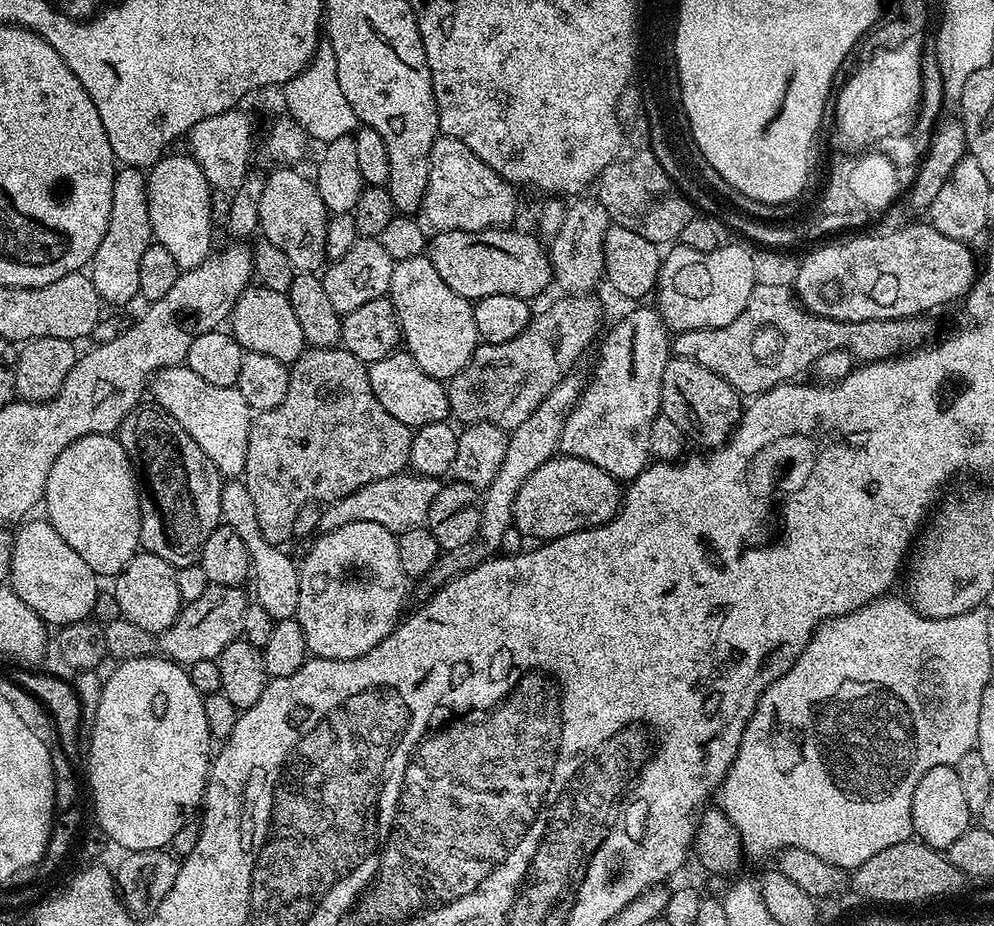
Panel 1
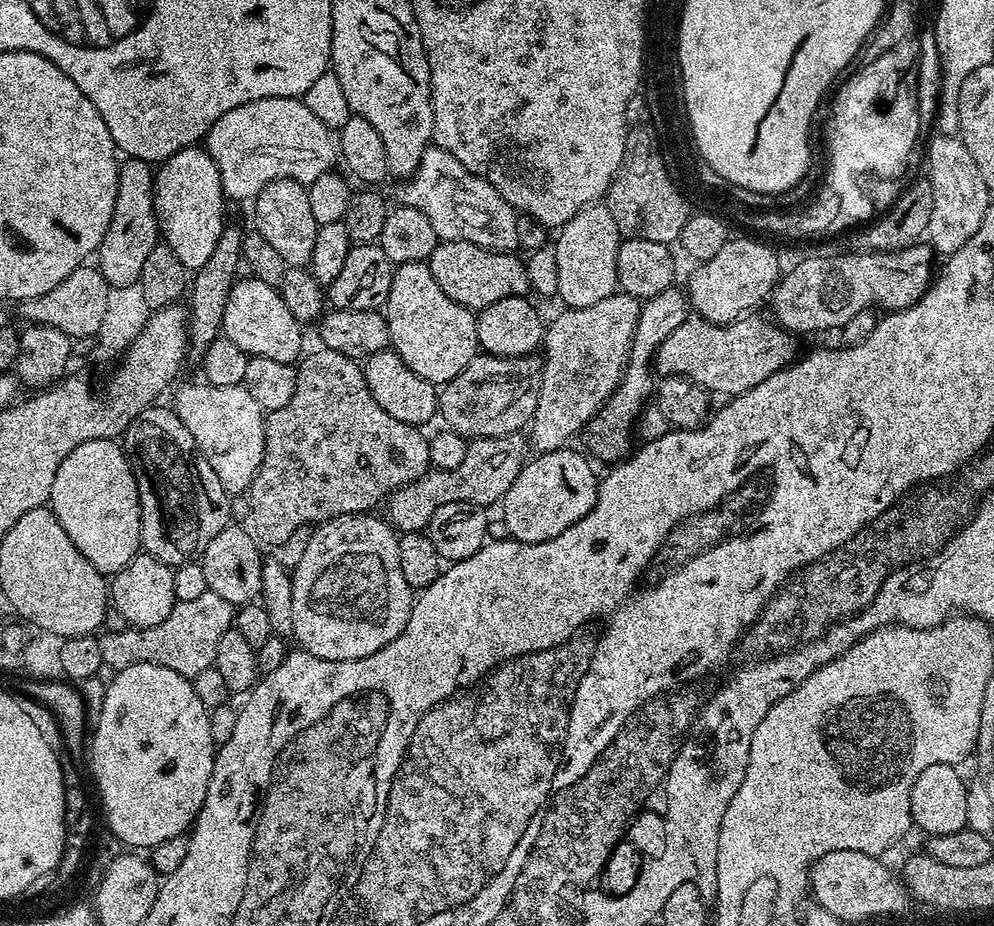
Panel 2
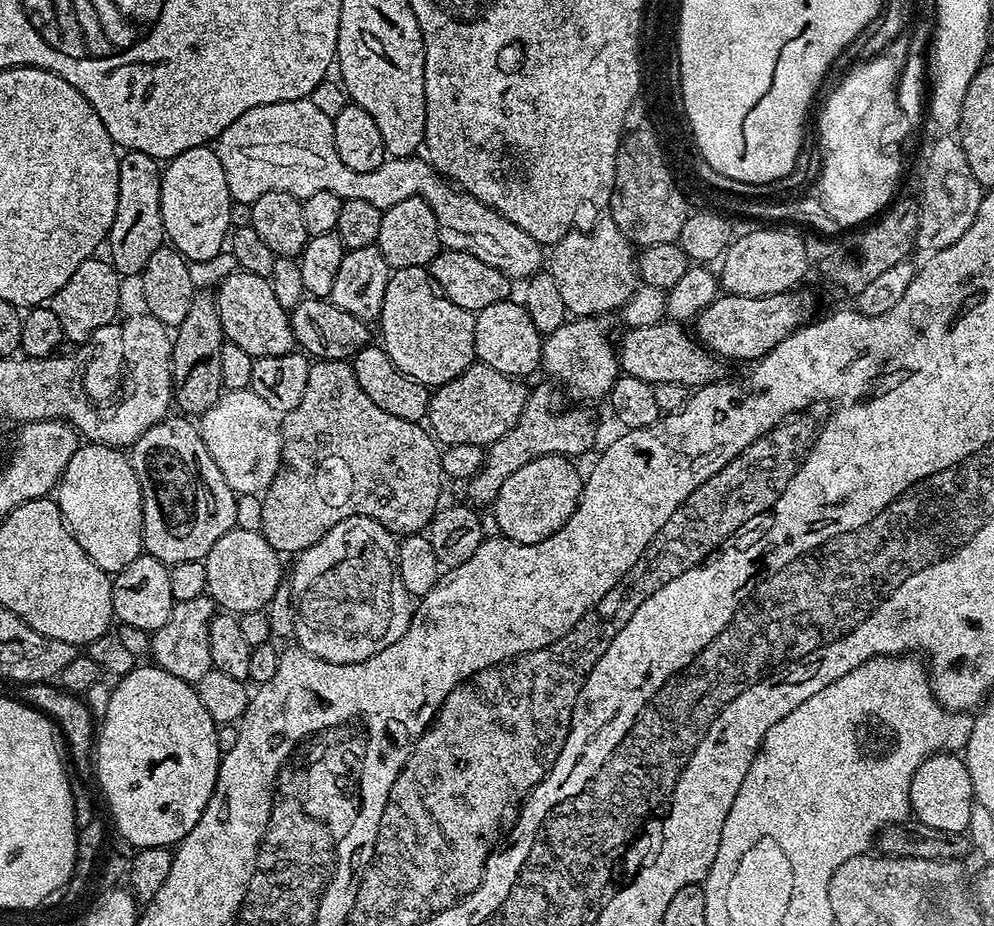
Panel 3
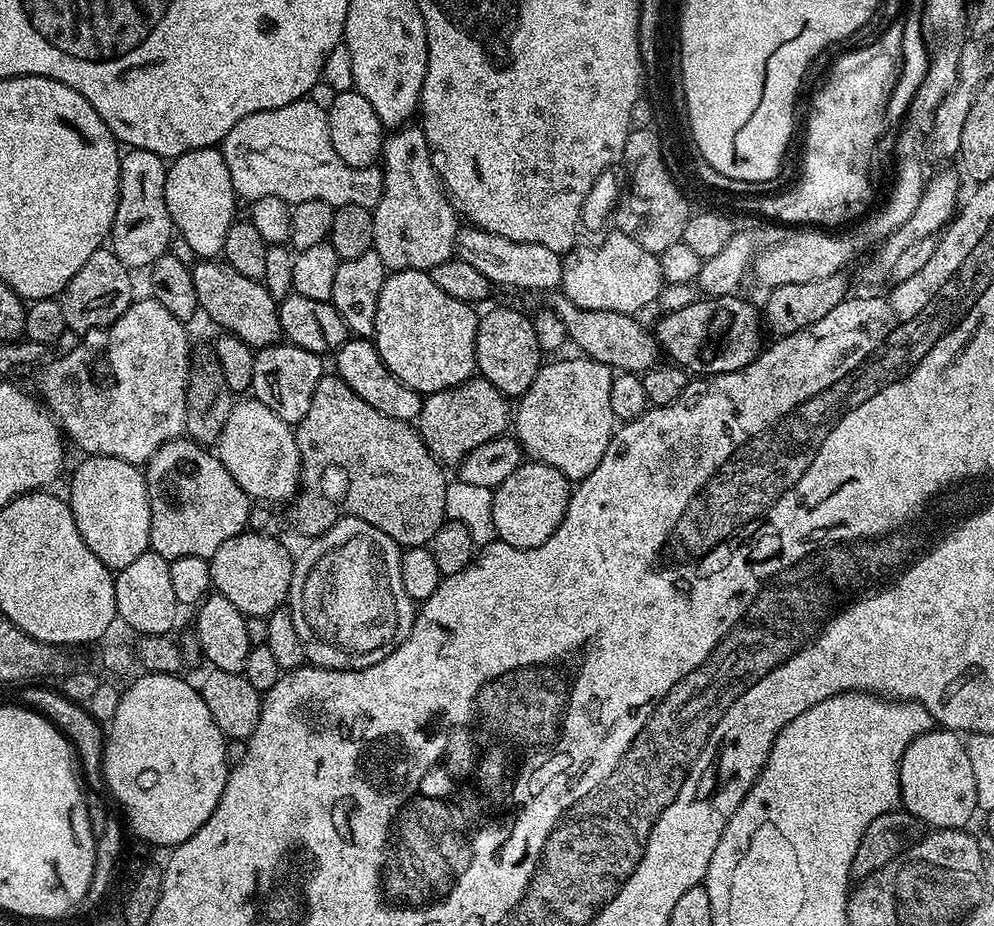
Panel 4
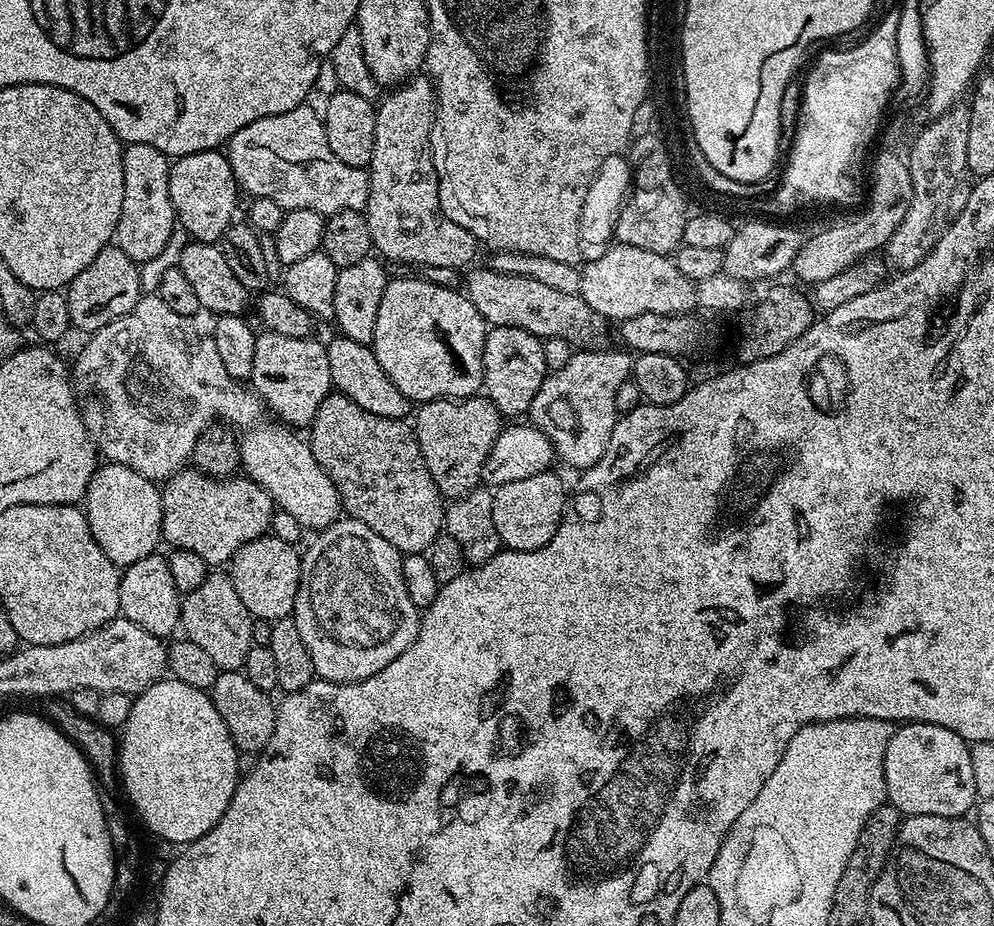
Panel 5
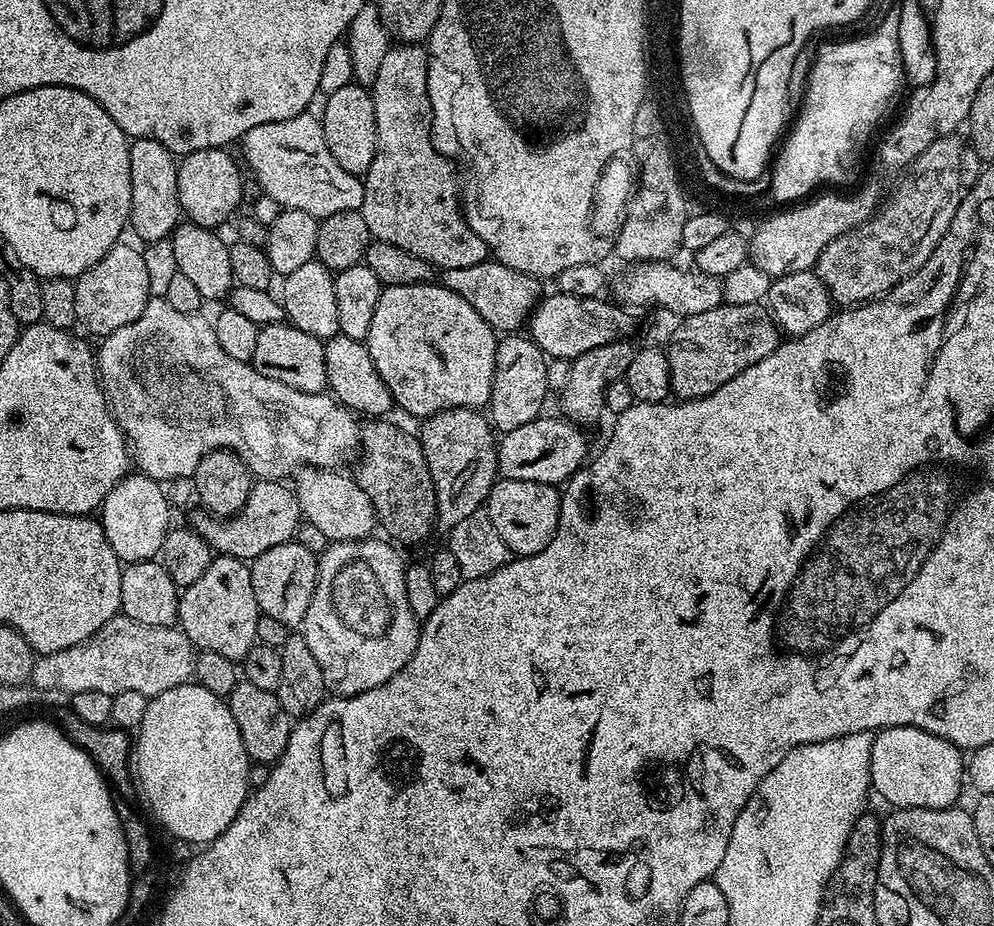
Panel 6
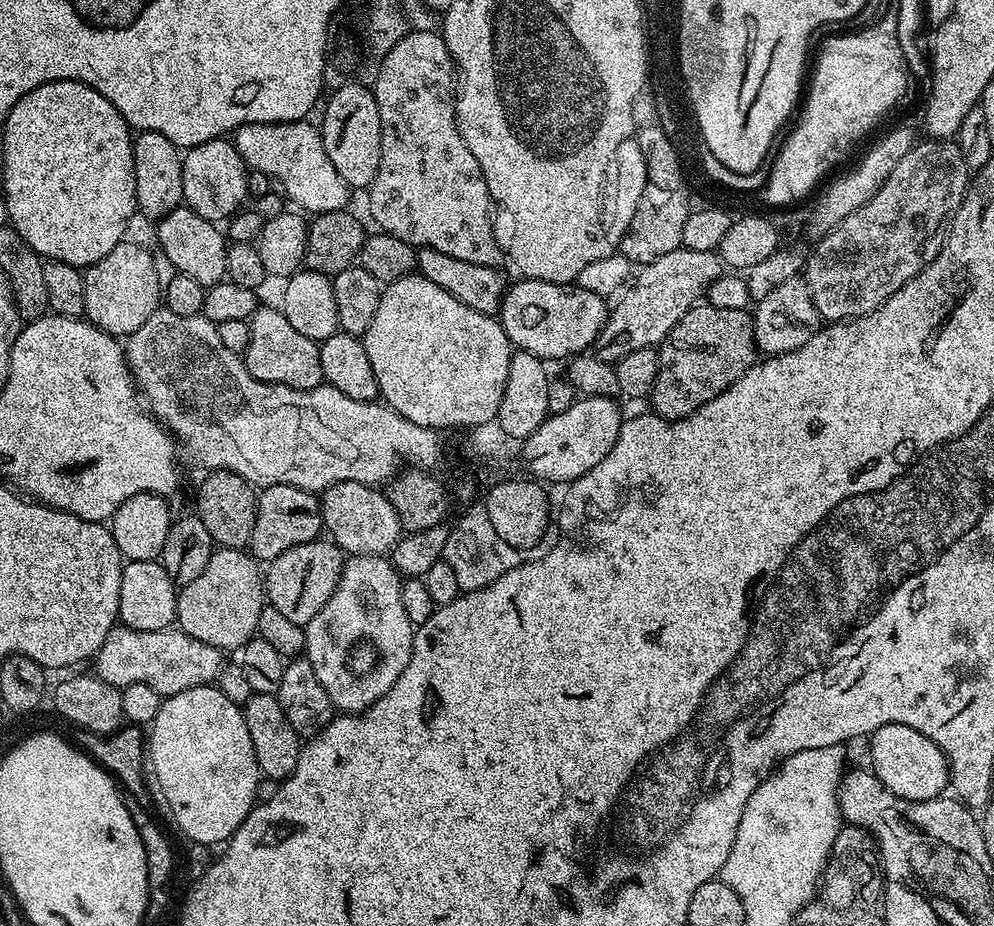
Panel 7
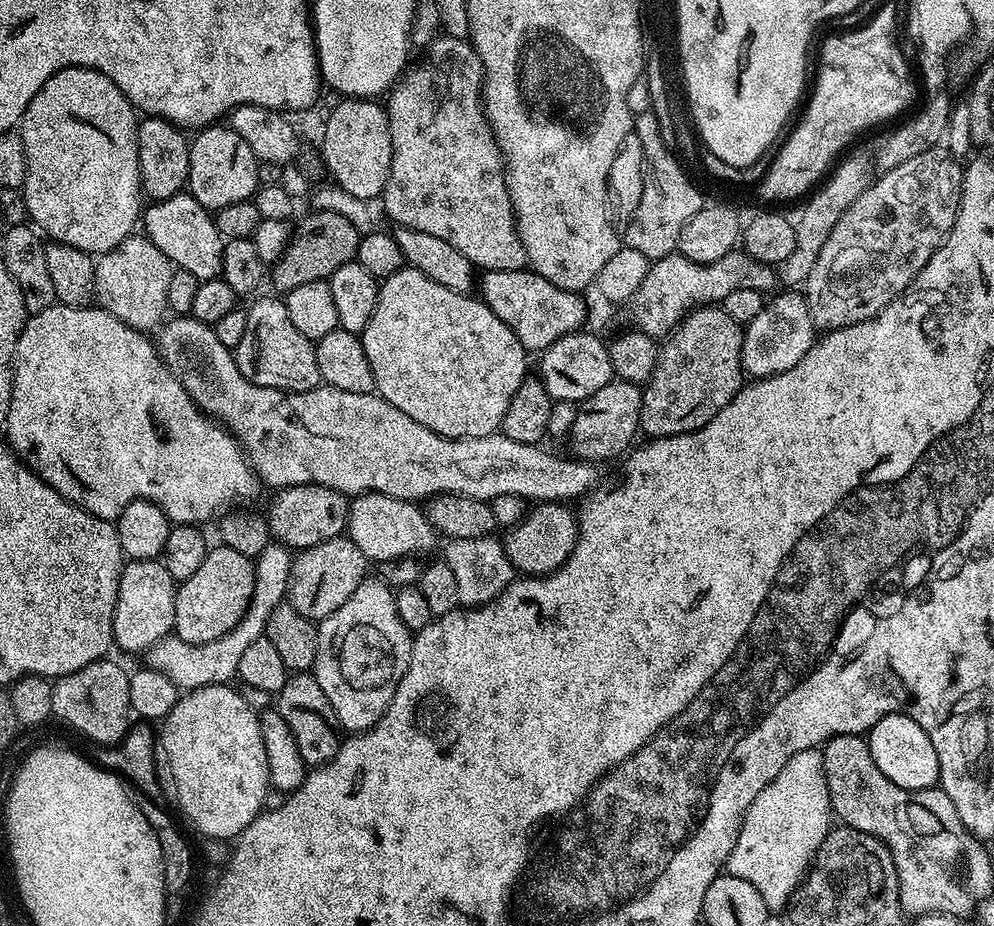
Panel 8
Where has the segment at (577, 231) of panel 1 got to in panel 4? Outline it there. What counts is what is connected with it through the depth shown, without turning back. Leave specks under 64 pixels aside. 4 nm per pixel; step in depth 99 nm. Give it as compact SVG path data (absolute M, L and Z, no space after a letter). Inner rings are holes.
M618 230L597 248L577 246L563 257L562 282L559 291L574 306L586 310L614 310L640 314L643 308L653 307L666 283L660 269L660 257L655 252L642 250L634 238Z

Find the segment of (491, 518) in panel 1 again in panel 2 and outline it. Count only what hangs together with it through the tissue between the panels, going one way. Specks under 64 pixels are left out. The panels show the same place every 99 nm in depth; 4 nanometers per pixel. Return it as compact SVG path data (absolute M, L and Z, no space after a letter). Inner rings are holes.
M615 291L611 296L594 302L594 306L581 308L565 307L561 316L556 316L544 329L542 341L542 382L538 394L538 406L532 415L530 433L532 444L537 453L553 452L565 447L571 436L576 436L587 429L588 424L599 416L604 403L616 392L616 387L624 378L628 367L628 352L632 348L632 339L636 323L640 317L641 301L630 294Z

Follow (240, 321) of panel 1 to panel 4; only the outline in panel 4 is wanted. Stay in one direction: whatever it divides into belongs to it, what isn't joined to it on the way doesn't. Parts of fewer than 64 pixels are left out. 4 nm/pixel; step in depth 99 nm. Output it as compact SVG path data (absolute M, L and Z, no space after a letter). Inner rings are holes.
M196 262L191 265L191 270L199 311L205 312L220 327L220 330L223 330L227 335L242 338L242 342L246 342L254 350L269 348L281 339L278 302L266 290L263 282L254 278L246 278L246 274L238 274L238 270L229 268L224 262Z

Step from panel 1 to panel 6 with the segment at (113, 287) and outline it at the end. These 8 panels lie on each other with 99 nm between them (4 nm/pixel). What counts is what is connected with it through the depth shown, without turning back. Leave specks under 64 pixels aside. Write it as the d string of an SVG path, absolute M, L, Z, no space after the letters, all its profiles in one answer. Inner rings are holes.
M136 138L128 145L130 150L130 221L131 231L136 231L137 241L151 242L169 239L182 213L178 198L177 157L173 156L162 142L147 138Z

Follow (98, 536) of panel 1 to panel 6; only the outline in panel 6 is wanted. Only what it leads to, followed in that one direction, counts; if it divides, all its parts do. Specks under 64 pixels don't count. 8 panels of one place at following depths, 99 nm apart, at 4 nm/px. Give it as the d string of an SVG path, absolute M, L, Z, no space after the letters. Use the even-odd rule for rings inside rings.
M129 474L118 482L118 486L114 486L114 490L110 490L110 494L106 494L98 509L106 542L110 542L114 554L125 565L156 560L160 555L160 547L170 527L168 500L160 488L163 487L159 480L152 480L143 474Z

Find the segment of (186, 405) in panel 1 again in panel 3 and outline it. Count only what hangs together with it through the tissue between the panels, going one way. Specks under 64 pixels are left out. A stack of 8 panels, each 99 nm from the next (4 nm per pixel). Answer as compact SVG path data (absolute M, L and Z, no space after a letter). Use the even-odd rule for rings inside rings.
M251 387L225 391L199 417L200 437L210 450L210 458L218 462L222 478L241 497L262 494L274 482L274 474L280 469L280 421L281 413L269 406Z

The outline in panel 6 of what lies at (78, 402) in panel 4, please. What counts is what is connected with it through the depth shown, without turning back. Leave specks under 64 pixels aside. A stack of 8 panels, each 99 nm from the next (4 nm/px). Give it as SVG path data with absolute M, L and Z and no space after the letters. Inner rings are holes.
M152 298L149 299L146 310L142 310L142 314L138 314L138 318L134 318L134 322L130 322L130 326L122 326L99 341L100 348L98 344L95 358L100 387L104 389L104 396L108 400L108 407L116 419L117 426L124 433L124 439L128 441L131 459L134 461L135 467L136 464L140 467L137 469L143 475L161 482L167 482L167 480L187 481L194 474L198 462L202 462L202 458L206 458L206 454L219 448L226 448L228 451L238 454L238 458L242 458L242 462L246 462L246 466L252 471L253 477L281 482L287 481L302 468L336 470L344 466L340 464L346 463L347 460L355 461L357 459L362 424L356 413L350 411L344 404L337 402L335 396L327 391L302 392L294 390L282 382L274 382L274 378L266 378L266 374L258 374L258 370L252 367L251 363L238 362L238 358L230 358L230 354L226 354L226 350L222 350L222 345L218 342L215 327L209 321L207 324L202 317L203 315L194 312L182 314L182 310L174 310L174 306L170 306L170 302Z

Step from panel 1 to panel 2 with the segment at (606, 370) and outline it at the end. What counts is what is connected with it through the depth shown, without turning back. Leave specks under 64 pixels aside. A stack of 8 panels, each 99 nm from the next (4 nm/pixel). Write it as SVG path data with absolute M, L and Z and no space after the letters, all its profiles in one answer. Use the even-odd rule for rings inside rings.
M676 286L667 288L662 290L662 294L658 294L654 299L643 301L640 317L634 330L632 348L628 352L628 367L624 373L624 378L616 387L616 392L604 403L599 416L595 416L586 429L589 448L587 448L587 451L597 461L599 461L598 459L612 460L608 462L623 461L633 447L634 425L639 421L640 413L644 411L654 392L652 376L654 377L654 361L658 346L662 346L663 340L676 327L682 326L682 322L686 322L690 315L687 295L681 289L679 292L678 289L679 287Z

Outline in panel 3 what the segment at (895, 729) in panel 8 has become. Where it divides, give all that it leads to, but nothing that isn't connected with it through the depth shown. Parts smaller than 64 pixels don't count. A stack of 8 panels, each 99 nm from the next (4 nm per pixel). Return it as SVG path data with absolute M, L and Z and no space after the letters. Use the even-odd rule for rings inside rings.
M945 751L927 756L914 770L910 782L911 815L926 826L934 826L934 830L950 830L963 833L970 822L970 814L974 807L970 774L966 770L963 759L959 755Z

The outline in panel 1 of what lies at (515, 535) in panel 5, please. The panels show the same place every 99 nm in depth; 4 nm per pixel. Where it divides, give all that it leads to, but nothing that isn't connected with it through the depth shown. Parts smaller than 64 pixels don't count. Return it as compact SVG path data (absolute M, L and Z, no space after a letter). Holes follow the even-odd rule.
M557 454L548 460L538 470L522 482L522 490L518 490L518 498L514 498L514 510L512 511L512 522L515 531L520 531L524 536L533 536L533 541L547 542L557 540L566 534L581 532L587 528L597 528L616 517L622 503L622 484L615 476L606 470L602 470L596 464L583 460L577 456Z

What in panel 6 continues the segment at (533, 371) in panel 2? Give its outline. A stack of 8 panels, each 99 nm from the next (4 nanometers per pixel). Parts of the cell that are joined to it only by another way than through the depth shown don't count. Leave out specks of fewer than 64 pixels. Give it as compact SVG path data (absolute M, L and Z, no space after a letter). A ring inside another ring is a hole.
M451 408L427 417L418 431L418 439L430 478L434 482L436 495L437 533L448 534L454 526L474 511L483 509L488 503L490 490L498 479L496 450L498 436L489 417L474 408Z

